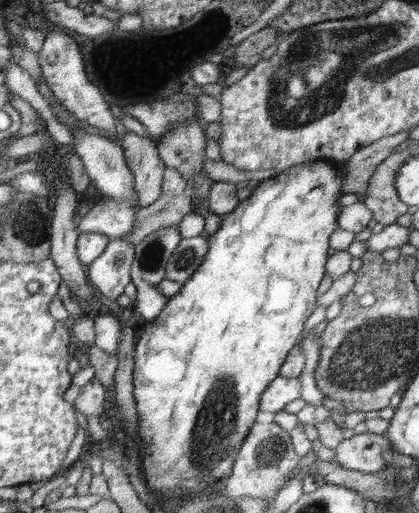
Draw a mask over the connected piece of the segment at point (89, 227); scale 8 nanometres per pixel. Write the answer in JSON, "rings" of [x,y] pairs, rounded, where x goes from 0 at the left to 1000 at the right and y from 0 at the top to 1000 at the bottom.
{"rings":[[[251,388],[215,407],[200,423],[186,423],[184,450],[243,454],[263,466],[289,464],[320,441],[320,419],[327,409],[308,394]]]}

